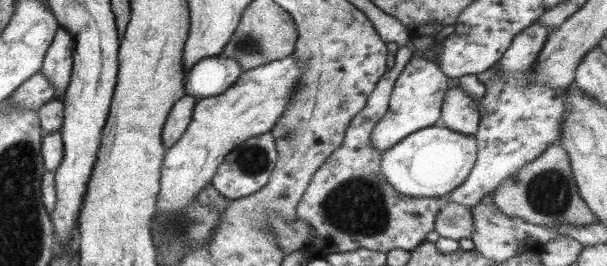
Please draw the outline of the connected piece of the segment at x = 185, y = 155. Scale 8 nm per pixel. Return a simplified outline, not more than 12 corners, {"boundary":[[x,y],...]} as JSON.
{"boundary":[[293,53],[198,99],[164,153],[154,218],[177,215],[224,157],[269,133],[301,65]]}

